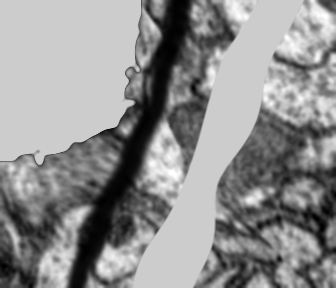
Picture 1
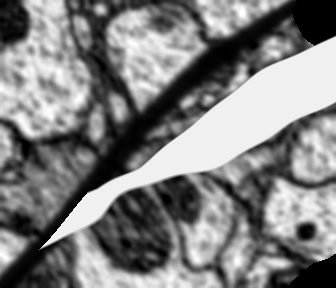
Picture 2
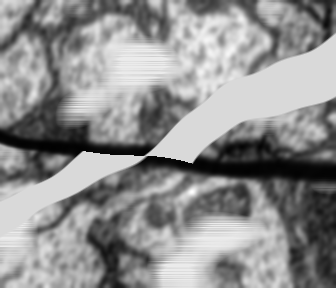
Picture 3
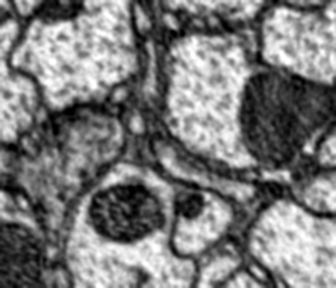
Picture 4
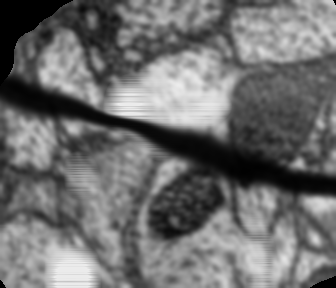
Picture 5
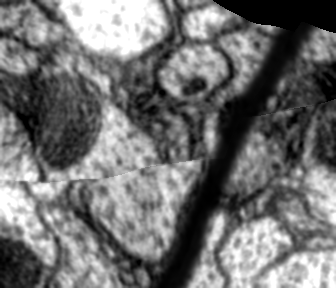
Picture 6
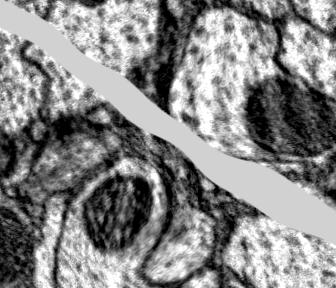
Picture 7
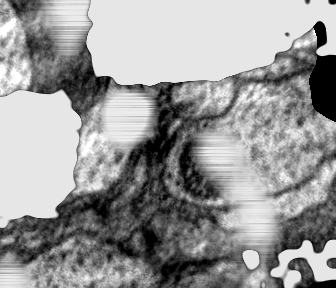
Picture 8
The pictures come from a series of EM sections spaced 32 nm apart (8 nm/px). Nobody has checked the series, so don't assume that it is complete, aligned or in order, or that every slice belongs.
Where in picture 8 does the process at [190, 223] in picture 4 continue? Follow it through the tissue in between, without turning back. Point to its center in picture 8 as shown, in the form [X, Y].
[209, 93]

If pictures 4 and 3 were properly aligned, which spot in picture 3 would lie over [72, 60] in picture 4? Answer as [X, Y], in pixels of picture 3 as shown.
[211, 61]

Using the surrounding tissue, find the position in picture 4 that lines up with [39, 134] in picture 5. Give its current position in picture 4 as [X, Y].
[15, 111]

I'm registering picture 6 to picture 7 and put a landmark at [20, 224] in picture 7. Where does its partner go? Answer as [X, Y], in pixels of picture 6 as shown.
[319, 128]

